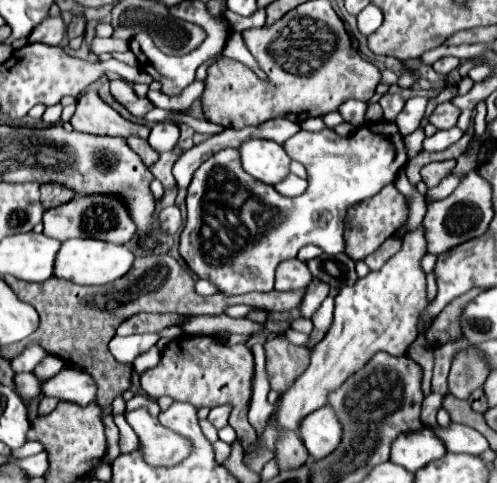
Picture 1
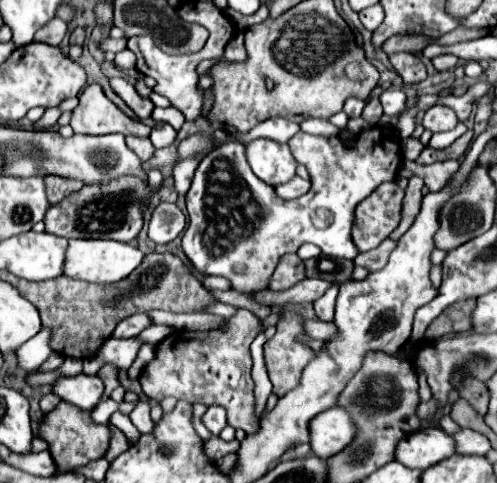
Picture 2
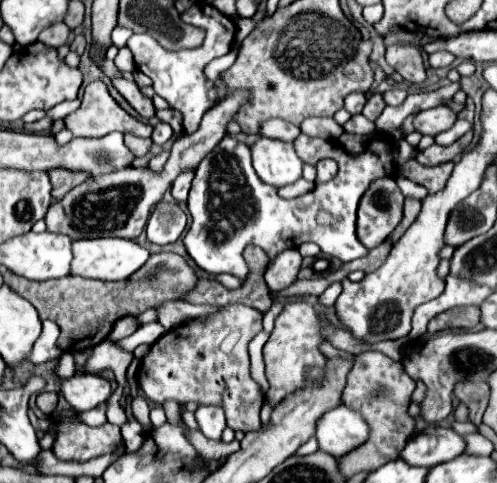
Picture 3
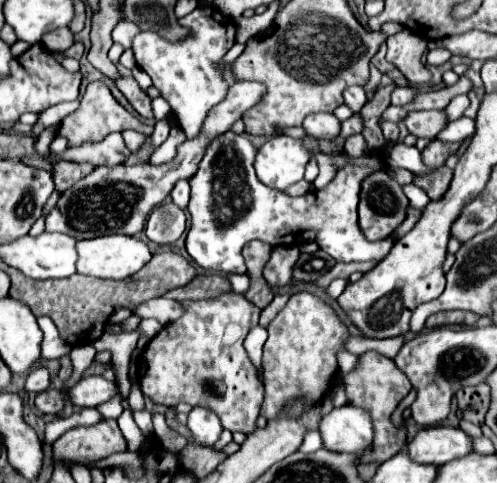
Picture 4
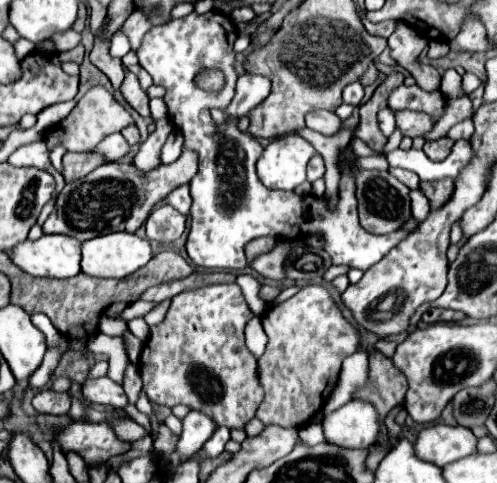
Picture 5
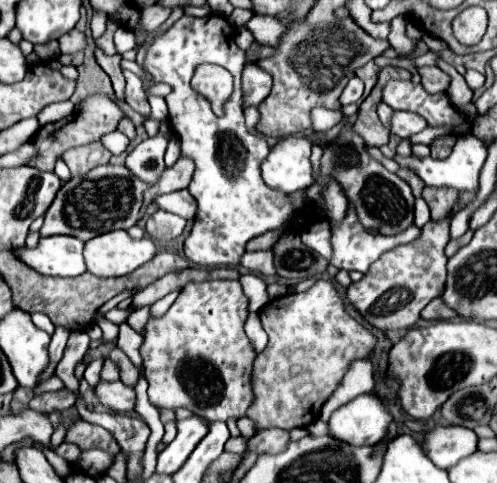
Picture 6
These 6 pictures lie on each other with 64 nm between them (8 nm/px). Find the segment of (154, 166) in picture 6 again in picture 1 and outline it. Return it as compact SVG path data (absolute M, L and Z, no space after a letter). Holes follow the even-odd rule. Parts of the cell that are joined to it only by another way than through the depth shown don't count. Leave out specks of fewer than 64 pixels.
M160 122L160 124L152 126L148 142L156 152L166 152L166 150L172 150L176 146L178 136L180 136L180 128L176 124Z

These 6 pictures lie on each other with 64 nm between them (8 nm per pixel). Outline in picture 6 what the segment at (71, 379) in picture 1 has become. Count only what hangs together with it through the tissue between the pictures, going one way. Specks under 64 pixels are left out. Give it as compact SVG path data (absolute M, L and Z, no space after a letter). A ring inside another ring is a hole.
M120 380L112 384L98 384L94 390L100 402L114 412L134 412L136 408L136 390Z

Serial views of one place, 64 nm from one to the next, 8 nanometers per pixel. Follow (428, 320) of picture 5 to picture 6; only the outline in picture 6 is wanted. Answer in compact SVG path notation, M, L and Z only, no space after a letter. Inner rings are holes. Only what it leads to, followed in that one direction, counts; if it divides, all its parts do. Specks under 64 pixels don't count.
M440 296L434 298L422 312L424 320L448 320L448 318L456 318L456 316L458 314L452 308L448 308Z

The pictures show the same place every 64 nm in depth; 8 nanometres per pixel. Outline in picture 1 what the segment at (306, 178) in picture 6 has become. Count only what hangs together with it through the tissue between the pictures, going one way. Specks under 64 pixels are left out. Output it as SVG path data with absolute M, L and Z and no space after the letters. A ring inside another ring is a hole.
M248 140L240 146L242 168L264 184L278 184L290 174L290 156L272 140Z

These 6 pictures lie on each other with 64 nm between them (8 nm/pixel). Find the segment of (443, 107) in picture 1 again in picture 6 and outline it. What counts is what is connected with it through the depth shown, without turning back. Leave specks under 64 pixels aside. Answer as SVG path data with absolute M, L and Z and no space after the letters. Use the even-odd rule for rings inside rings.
M394 112L390 118L390 128L392 134L400 138L408 138L416 132L422 132L428 124L424 124L424 118L414 114L414 112Z

